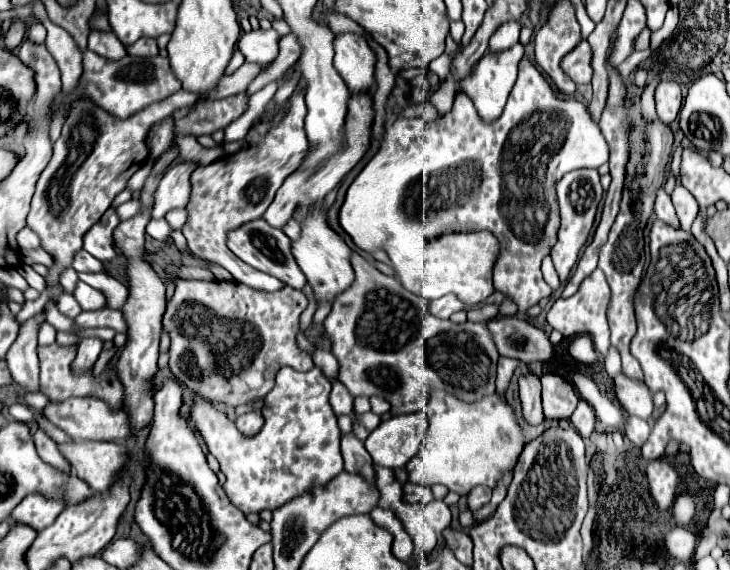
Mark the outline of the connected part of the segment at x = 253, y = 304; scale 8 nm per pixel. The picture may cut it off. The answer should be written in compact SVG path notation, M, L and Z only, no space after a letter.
M177 281L163 315L163 327L171 337L171 373L185 387L215 403L239 407L265 397L281 367L289 365L297 371L313 367L311 353L303 353L295 343L299 315L307 305L303 291L287 287L267 293L239 283Z

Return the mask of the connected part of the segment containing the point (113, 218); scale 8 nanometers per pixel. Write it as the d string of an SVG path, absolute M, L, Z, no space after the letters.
M111 207L101 221L85 235L83 239L83 249L87 253L91 253L95 259L107 263L115 257L113 253L113 229L119 225L119 217L117 217L117 209Z

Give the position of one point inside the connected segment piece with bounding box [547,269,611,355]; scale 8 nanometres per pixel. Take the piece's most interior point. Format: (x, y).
(584, 314)

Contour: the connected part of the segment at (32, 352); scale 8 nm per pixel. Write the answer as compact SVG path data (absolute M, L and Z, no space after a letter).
M45 311L37 313L35 317L27 319L25 323L21 323L19 335L17 335L15 343L11 345L11 349L7 351L7 357L5 357L15 383L19 383L23 387L25 395L39 393L37 331L39 331L39 325L43 321L45 321Z

